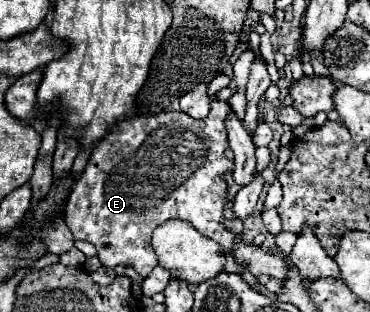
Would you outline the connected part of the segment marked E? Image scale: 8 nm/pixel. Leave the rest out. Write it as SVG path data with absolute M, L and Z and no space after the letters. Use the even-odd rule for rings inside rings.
M214 99L210 103L210 113L206 119L196 121L182 111L162 111L156 115L136 115L118 123L118 127L114 127L110 135L94 147L84 173L72 185L70 195L64 203L64 221L74 239L92 243L104 267L114 269L116 265L126 265L142 277L148 277L158 265L156 255L150 249L150 239L154 227L168 219L182 219L192 223L196 231L214 239L226 251L230 251L234 235L222 227L222 209L228 195L228 185L220 179L224 171L232 169L232 161L224 155L224 149L228 145L224 117L228 113L230 105Z

